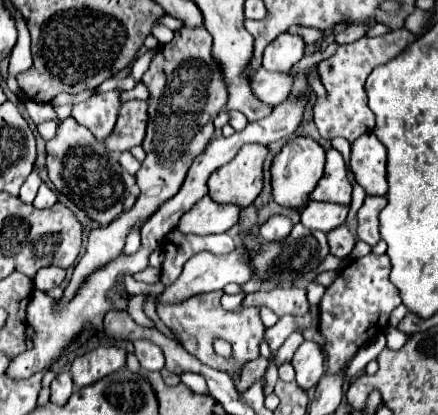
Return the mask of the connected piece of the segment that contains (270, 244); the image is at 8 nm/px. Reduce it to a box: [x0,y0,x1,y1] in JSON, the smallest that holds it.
[244,223,330,289]

